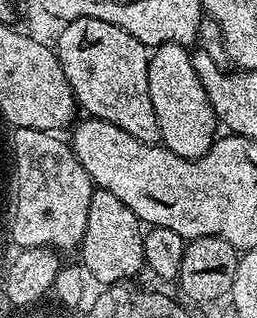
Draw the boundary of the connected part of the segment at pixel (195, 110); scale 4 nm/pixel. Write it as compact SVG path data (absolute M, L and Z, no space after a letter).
M166 42L150 51L149 100L153 100L153 112L157 112L157 128L162 145L182 158L200 158L217 137L217 119L197 72L193 72L191 50L180 42Z

